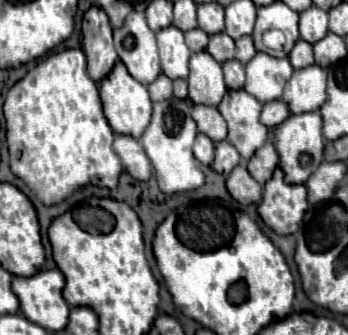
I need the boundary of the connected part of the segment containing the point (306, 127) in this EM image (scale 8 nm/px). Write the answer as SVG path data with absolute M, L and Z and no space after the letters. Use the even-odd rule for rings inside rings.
M318 111L290 115L282 125L272 131L274 145L280 155L280 167L284 169L284 179L288 183L306 183L308 177L318 169L324 159L324 137L322 137L322 117Z

